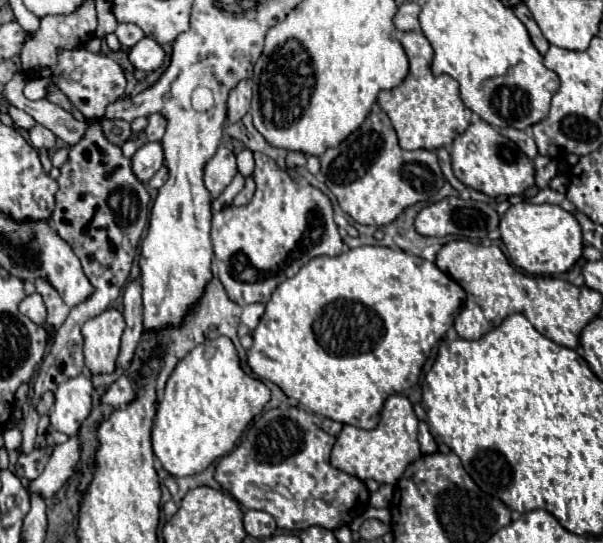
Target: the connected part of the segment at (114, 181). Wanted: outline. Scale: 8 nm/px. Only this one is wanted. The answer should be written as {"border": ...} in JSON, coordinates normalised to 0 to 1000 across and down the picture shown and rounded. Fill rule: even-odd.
{"border":[[[144,221],[144,228],[141,250],[114,273],[114,291],[98,309],[101,324],[95,328],[98,350],[91,357],[85,416],[101,431],[101,438],[108,438],[108,446],[121,453],[121,464],[134,479],[141,508],[158,534],[144,552],[118,567],[108,597],[95,608],[91,630],[85,634],[81,652],[71,659],[68,681],[61,689],[55,740],[61,740],[71,722],[91,722],[101,703],[141,681],[134,600],[148,586],[158,586],[177,571],[201,541],[221,475],[227,471],[231,442],[247,413],[250,361],[240,339],[224,324],[217,295],[204,287],[201,269],[191,269],[174,254],[163,221]]]}

